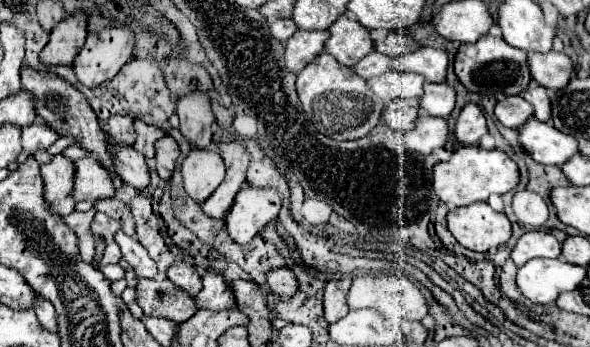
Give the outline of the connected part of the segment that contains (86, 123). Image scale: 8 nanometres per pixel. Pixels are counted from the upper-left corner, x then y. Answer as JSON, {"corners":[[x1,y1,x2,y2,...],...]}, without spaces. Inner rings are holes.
{"corners":[[23,69,21,71,21,89,27,91,33,97,37,119,41,119,57,135,73,137,75,145,85,149,91,157,95,157,109,171,113,187,119,191,123,181,121,181,121,177,117,175,117,171,113,167,113,155,109,155,105,133,101,131,97,115,93,113,93,109,87,103,85,95,81,91,77,91,75,87,71,87,67,81,61,81,59,77,53,77,53,73,35,73,33,69]]}

